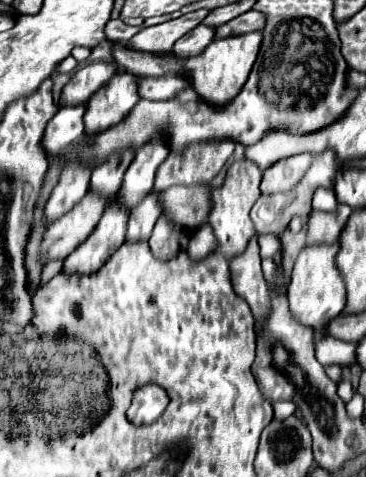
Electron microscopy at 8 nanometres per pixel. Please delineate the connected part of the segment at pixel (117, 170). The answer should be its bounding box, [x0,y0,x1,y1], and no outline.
[89,151,133,197]

